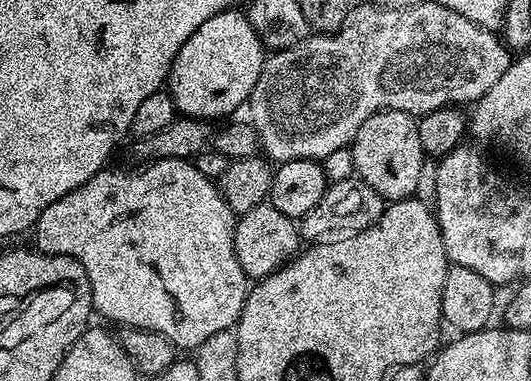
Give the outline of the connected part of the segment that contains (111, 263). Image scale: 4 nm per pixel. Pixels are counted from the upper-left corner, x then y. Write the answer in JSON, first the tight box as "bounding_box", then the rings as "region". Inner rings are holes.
{"bounding_box":[32,159,248,349],"region":[[[158,159],[154,163],[147,163],[141,169],[130,169],[134,171],[110,171],[103,169],[97,171],[80,189],[60,197],[44,213],[40,213],[37,223],[32,228],[32,236],[36,242],[37,250],[44,255],[67,255],[78,259],[80,265],[84,265],[84,273],[88,273],[90,292],[94,302],[93,310],[98,311],[106,319],[114,323],[123,323],[123,328],[138,327],[141,331],[155,331],[173,341],[179,349],[198,348],[208,337],[221,331],[229,331],[235,326],[242,312],[242,306],[246,300],[248,290],[248,276],[244,269],[240,269],[240,261],[236,257],[234,248],[234,225],[236,216],[218,189],[217,182],[209,179],[199,169],[194,167],[189,159]]]}

